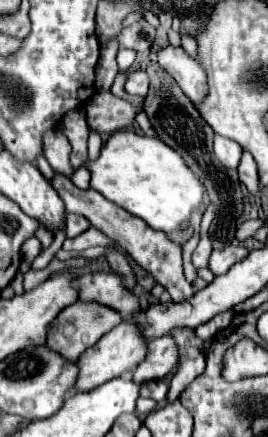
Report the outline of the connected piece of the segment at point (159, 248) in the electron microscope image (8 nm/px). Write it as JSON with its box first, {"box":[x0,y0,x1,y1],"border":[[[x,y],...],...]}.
{"box":[51,173,195,303],"border":[[[55,173],[51,179],[53,189],[59,193],[59,197],[65,203],[65,211],[67,213],[77,213],[83,215],[95,229],[103,231],[103,235],[111,237],[113,241],[117,241],[133,259],[137,265],[141,265],[145,271],[149,271],[159,283],[165,285],[165,289],[169,291],[171,299],[175,303],[181,303],[189,297],[193,297],[195,289],[191,283],[187,283],[185,275],[183,275],[183,261],[181,261],[181,247],[177,247],[163,231],[153,231],[149,225],[143,223],[143,219],[127,213],[125,209],[121,209],[119,205],[107,201],[103,195],[99,195],[95,189],[77,189],[69,177]]]}

